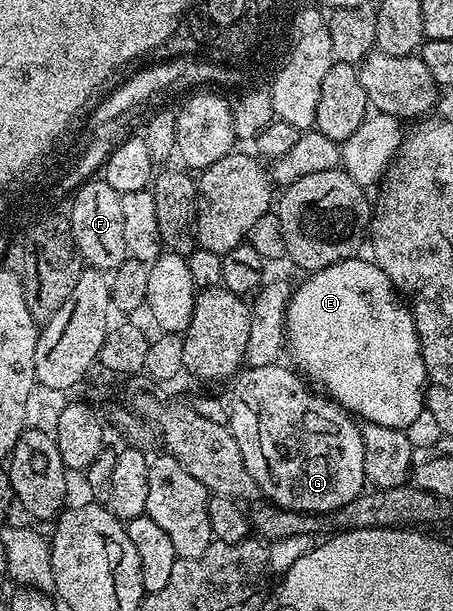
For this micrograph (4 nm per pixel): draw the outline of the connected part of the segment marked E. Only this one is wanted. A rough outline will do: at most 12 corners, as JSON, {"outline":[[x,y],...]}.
{"outline":[[376,262],[312,271],[287,354],[361,422],[425,410],[413,311]]}

